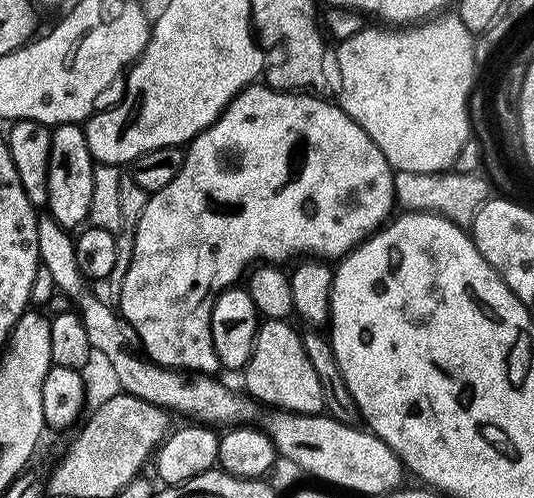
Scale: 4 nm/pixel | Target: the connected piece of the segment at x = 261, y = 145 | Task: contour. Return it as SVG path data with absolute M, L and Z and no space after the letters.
M267 85L247 87L239 97L224 110L220 120L211 129L204 131L192 140L184 156L184 164L174 181L166 189L153 194L147 200L145 211L138 221L136 244L133 247L133 263L126 275L123 287L119 288L120 305L118 311L130 328L131 334L140 338L148 359L157 367L167 367L176 372L199 373L201 376L215 376L218 371L212 349L212 314L218 297L229 289L235 288L240 278L253 265L284 265L287 259L299 260L311 257L316 261L339 261L345 255L356 250L361 243L371 239L393 218L397 210L396 177L394 168L388 164L382 149L374 145L372 138L344 112L344 108L335 102L327 103L324 99L315 99L312 93L285 93L273 91Z

